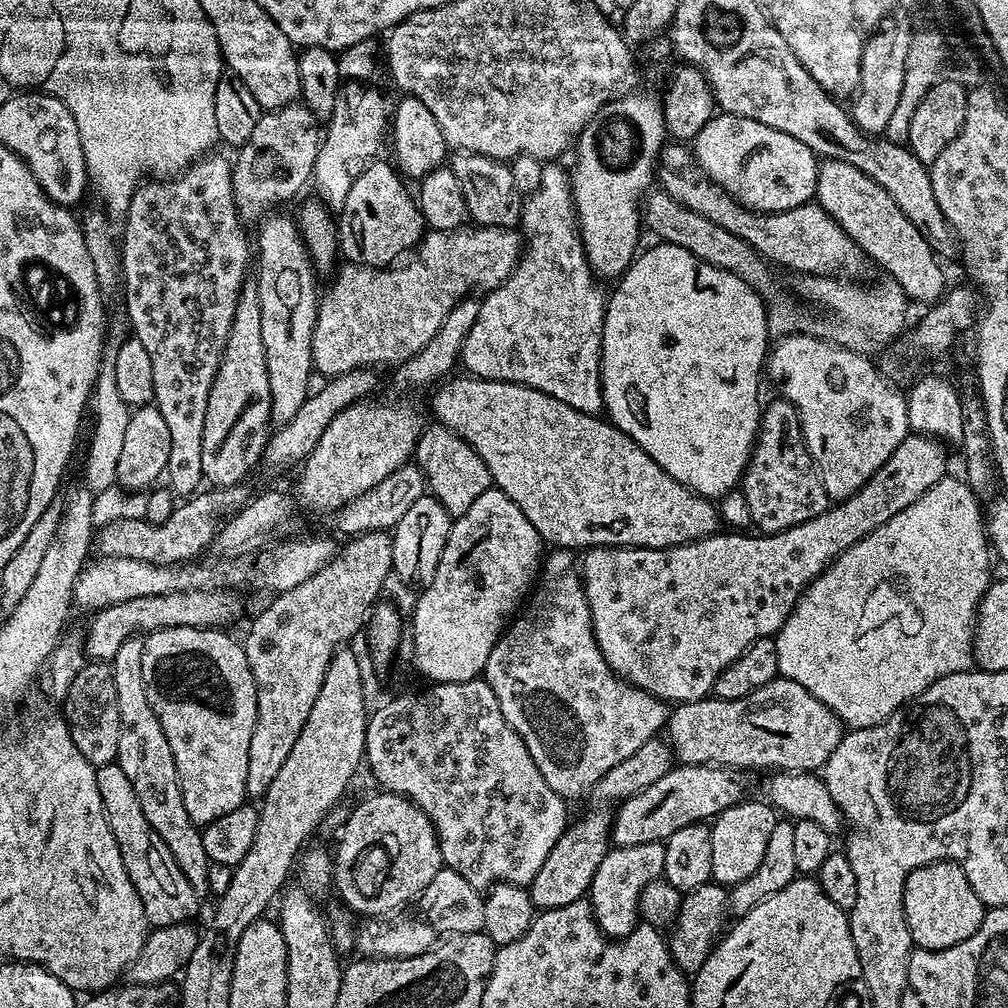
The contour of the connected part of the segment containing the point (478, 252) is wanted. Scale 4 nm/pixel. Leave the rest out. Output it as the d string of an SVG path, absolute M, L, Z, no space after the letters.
M461 226L450 232L425 231L411 255L395 266L365 268L341 263L331 277L332 285L325 292L323 289L318 300L316 329L312 335L315 371L319 375L321 372L324 378L331 378L353 372L356 368L372 370L377 367L375 364L404 364L414 354L418 354L418 350L422 350L422 346L426 346L434 334L438 334L442 322L450 310L458 306L458 302L469 299L473 294L487 294L506 283L521 255L522 236L519 231L511 228Z

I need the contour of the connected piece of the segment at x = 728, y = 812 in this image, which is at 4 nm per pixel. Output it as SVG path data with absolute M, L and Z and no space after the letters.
M745 798L738 804L731 804L711 821L710 862L715 883L725 886L737 884L750 878L750 874L762 866L762 854L766 854L766 842L770 842L770 834L774 834L778 813L771 804L760 800Z

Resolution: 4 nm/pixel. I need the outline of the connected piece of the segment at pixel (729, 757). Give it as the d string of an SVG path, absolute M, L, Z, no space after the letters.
M777 678L766 682L766 686L758 686L758 690L754 690L741 700L709 698L707 700L696 700L690 704L680 704L673 707L666 725L666 739L672 745L673 757L680 764L715 764L722 768L735 768L737 770L749 770L748 768L776 768L772 770L815 773L817 770L823 769L824 763L830 758L830 754L834 754L834 750L838 746L840 739L843 738L845 731L845 725L840 719L825 704L818 702L818 698L814 698L814 694L810 694L810 690L806 690L806 686L798 686L798 682L794 682L793 680Z

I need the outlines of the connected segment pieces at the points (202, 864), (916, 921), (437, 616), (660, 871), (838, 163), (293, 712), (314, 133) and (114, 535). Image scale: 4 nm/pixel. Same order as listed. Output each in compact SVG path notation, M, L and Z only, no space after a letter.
M132 636L118 646L118 654L114 654L110 661L120 719L115 763L120 764L126 778L130 778L130 786L134 786L134 794L138 794L138 803L142 805L142 814L146 814L146 822L150 822L154 834L166 842L170 854L174 854L174 862L178 862L192 889L197 894L204 894L208 892L210 861L202 843L201 829L192 823L190 814L186 814L186 802L182 802L182 790L170 742L162 730L162 722L158 722L158 714L154 714L154 706L148 704L146 678L142 678L143 653L143 639Z
M934 860L906 878L904 917L908 939L916 948L937 952L966 942L982 926L985 911L986 906L974 894L964 869L951 860Z
M495 486L475 500L466 514L453 519L438 570L434 570L434 578L423 585L424 593L417 595L416 607L410 613L412 652L416 655L416 668L425 676L425 681L437 684L466 682L483 673L490 650L494 650L504 635L537 579L542 567L540 548L542 541L530 518L526 518L526 514L522 514L522 510L518 510L518 506L514 506L514 502Z
M642 842L642 846L626 846L625 848L609 847L606 858L602 858L602 866L598 866L598 874L594 874L594 882L590 889L592 913L605 936L619 938L629 936L636 929L640 914L640 895L650 882L661 879L664 875L666 850L661 842Z
M824 160L820 164L814 200L824 208L826 214L836 219L838 226L842 226L842 230L846 230L846 234L858 245L860 251L871 263L873 260L888 271L887 275L896 280L898 286L902 286L909 301L921 300L924 306L932 306L945 295L944 272L936 261L939 260L937 253L933 252L931 244L918 230L918 226L914 226L914 222L910 222L910 218L906 218L906 214L898 210L898 202L894 202L894 198L890 198L890 194L886 194L886 190L882 190L882 186L874 182L874 178L870 178L853 164L847 164L841 160Z
M387 531L361 532L347 544L348 553L344 557L341 555L328 567L318 570L318 574L306 578L302 586L273 595L269 599L272 601L253 618L248 637L243 637L244 653L250 662L258 694L258 718L250 738L249 797L264 797L274 778L278 778L278 770L282 770L290 750L294 750L294 742L298 742L298 734L302 734L302 726L306 726L306 718L310 718L310 710L314 710L314 698L318 698L318 690L322 690L330 662L347 645L344 644L347 640L361 635L373 605L381 599L386 576L392 572L392 536Z
M298 102L290 103L284 108L271 109L260 116L250 139L237 149L236 160L233 159L232 162L232 189L241 223L250 224L262 220L275 209L274 206L292 199L311 181L314 162L317 161L322 143L322 134L317 127L319 125L313 113Z
M190 502L179 503L172 516L160 525L151 524L141 517L110 522L99 529L94 540L95 549L107 559L130 557L131 560L168 567L195 561L199 552L204 554L209 551L211 540L215 538L218 529L218 520L212 517L210 509L200 504L186 503Z

